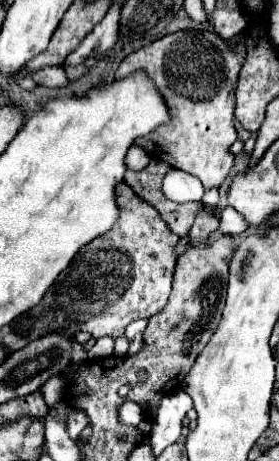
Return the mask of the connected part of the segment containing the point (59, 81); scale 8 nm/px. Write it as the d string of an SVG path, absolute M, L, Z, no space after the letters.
M45 67L39 73L33 73L31 77L35 83L41 83L45 87L65 87L69 83L69 79L61 67Z

